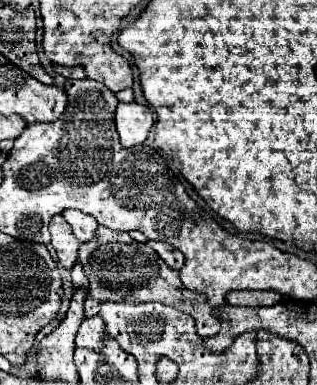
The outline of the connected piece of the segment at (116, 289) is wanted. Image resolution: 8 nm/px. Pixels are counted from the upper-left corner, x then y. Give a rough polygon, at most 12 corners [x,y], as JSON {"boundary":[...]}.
{"boundary":[[100,225],[80,245],[86,317],[104,301],[160,301],[220,331],[148,243]]}

